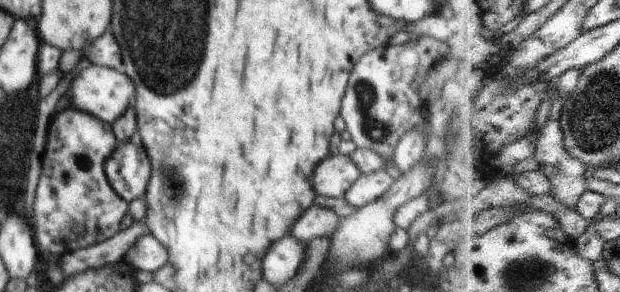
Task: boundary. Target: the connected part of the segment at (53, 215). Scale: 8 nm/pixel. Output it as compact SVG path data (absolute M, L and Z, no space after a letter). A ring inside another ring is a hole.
M70 105L61 115L58 113L52 118L33 203L33 218L27 218L35 229L36 247L41 251L62 256L107 241L122 229L121 221L127 214L129 203L115 193L105 173L105 162L117 146L112 124L103 123L103 119L97 119L87 111L79 111Z

